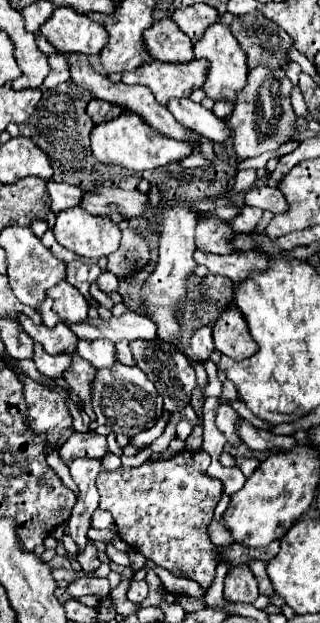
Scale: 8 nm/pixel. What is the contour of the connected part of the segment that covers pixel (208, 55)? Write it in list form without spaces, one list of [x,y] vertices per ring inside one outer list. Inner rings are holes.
[[[219,20],[213,22],[209,28],[205,28],[203,36],[193,44],[193,50],[195,50],[195,56],[203,56],[211,64],[209,76],[207,76],[205,86],[203,86],[207,96],[211,96],[213,100],[231,100],[231,102],[235,102],[237,94],[247,84],[247,56],[241,50],[235,36],[231,34],[229,26],[219,22]]]

